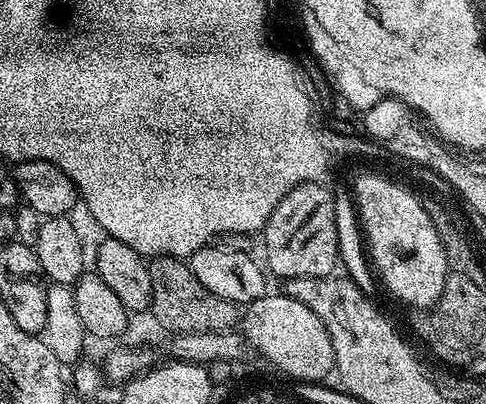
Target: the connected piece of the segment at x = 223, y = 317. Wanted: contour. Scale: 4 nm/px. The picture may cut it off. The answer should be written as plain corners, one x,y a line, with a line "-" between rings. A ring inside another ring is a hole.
157,255
149,261
148,271
151,280
149,309
160,326
206,331
206,328
220,328
232,322
234,308
229,303
220,302
208,288
203,288
183,259

